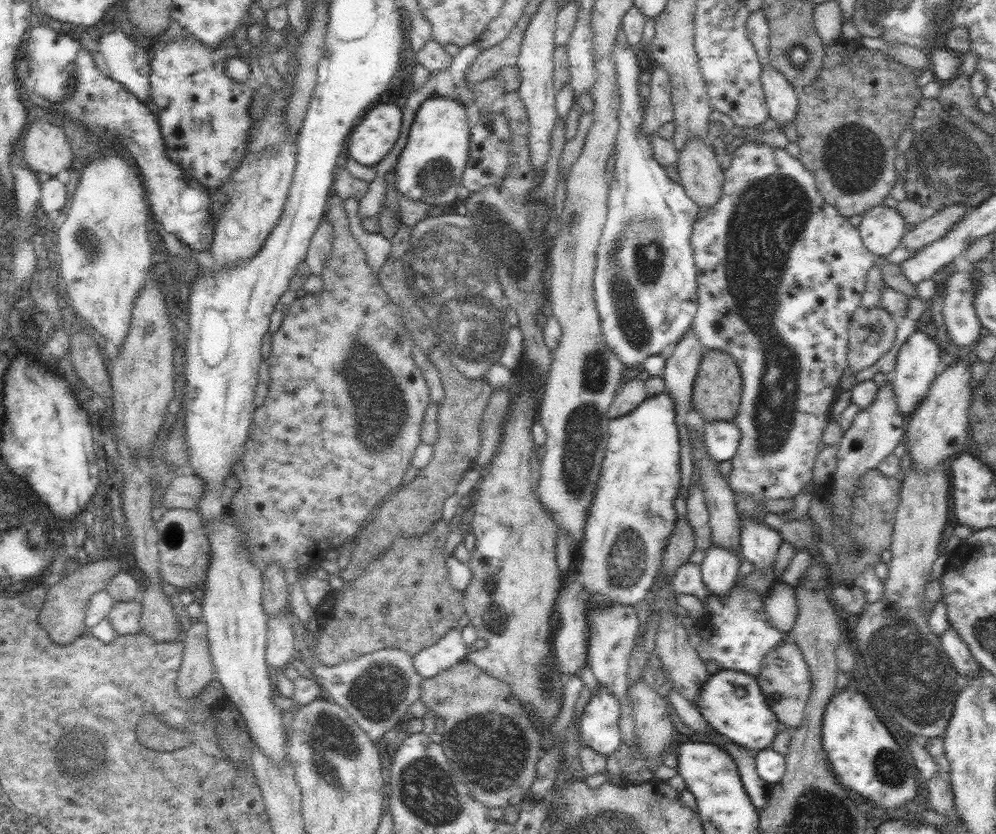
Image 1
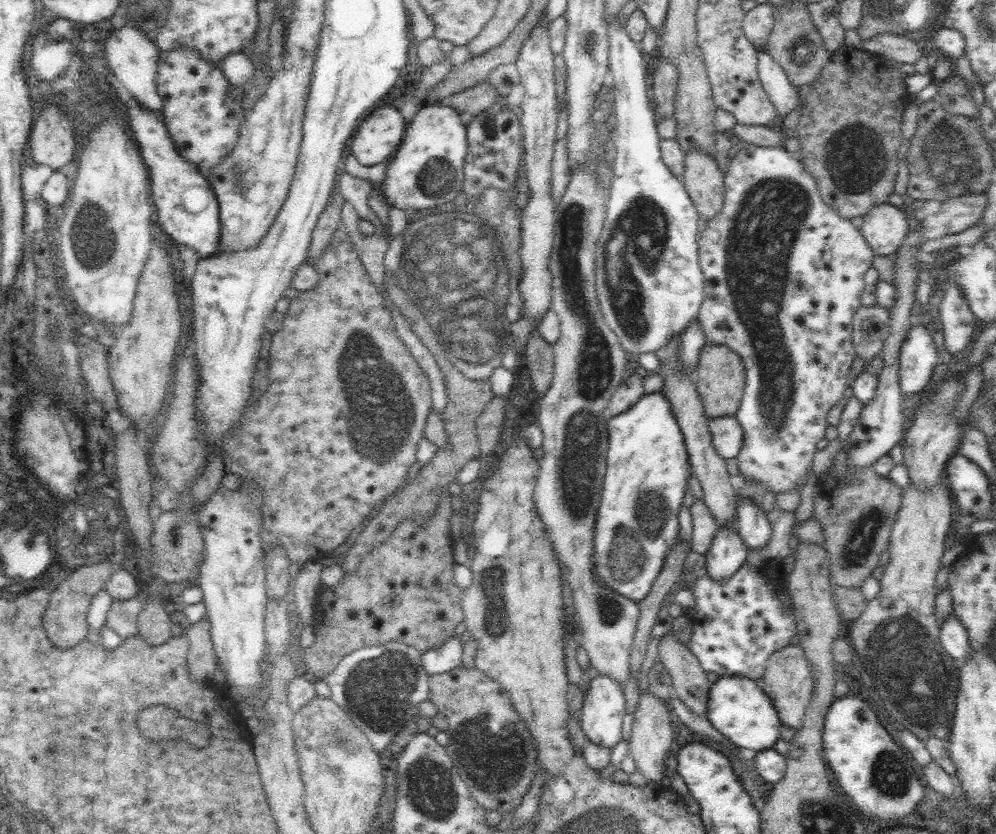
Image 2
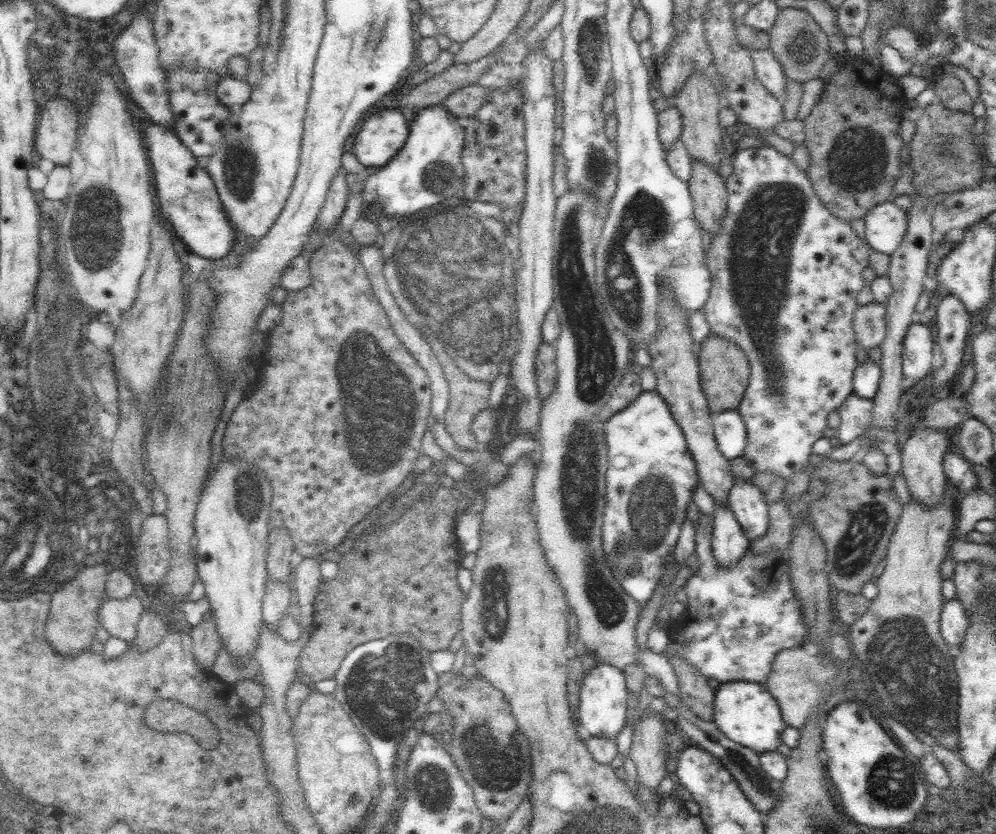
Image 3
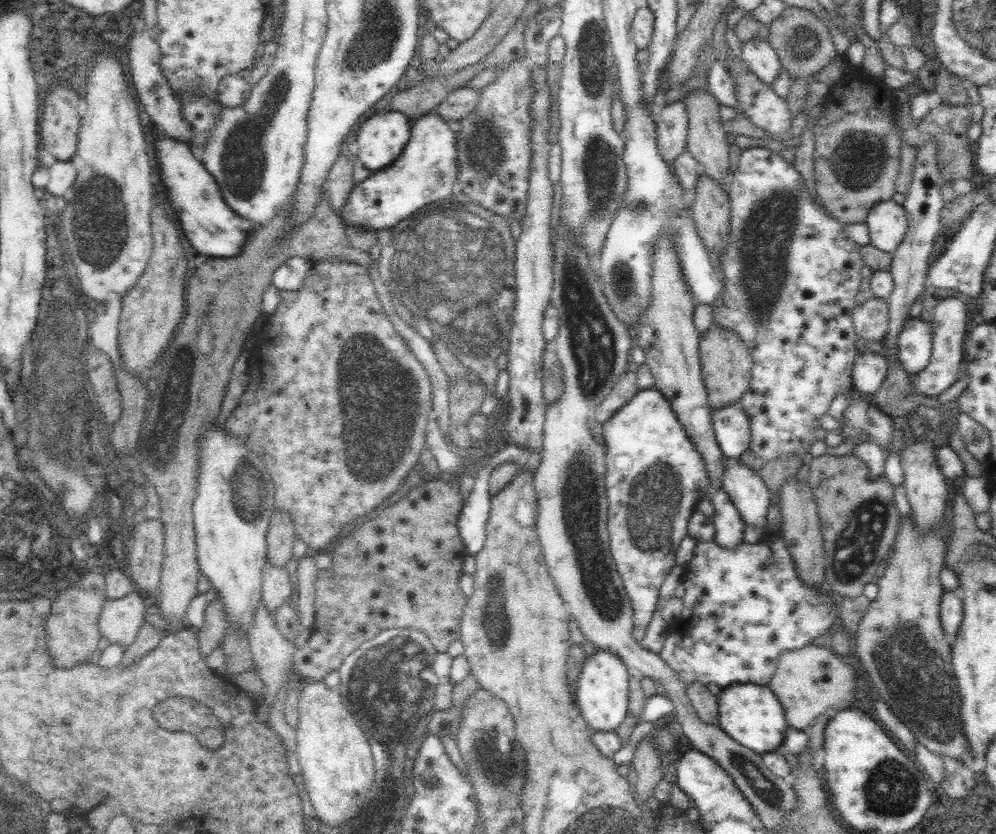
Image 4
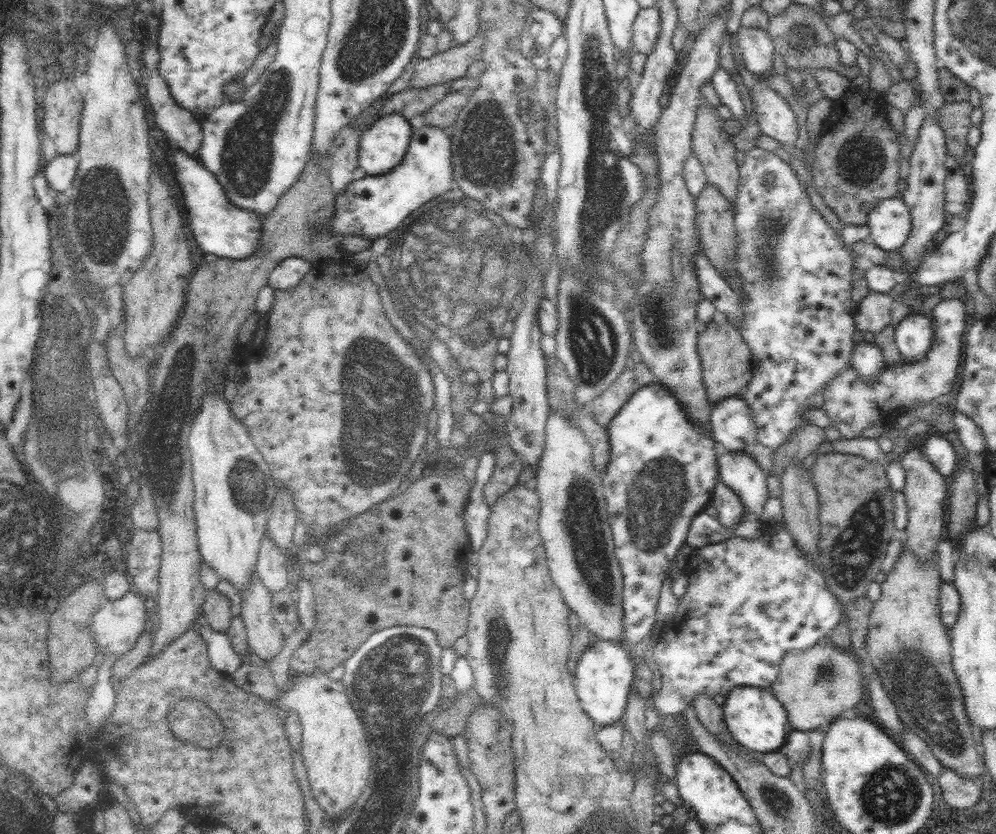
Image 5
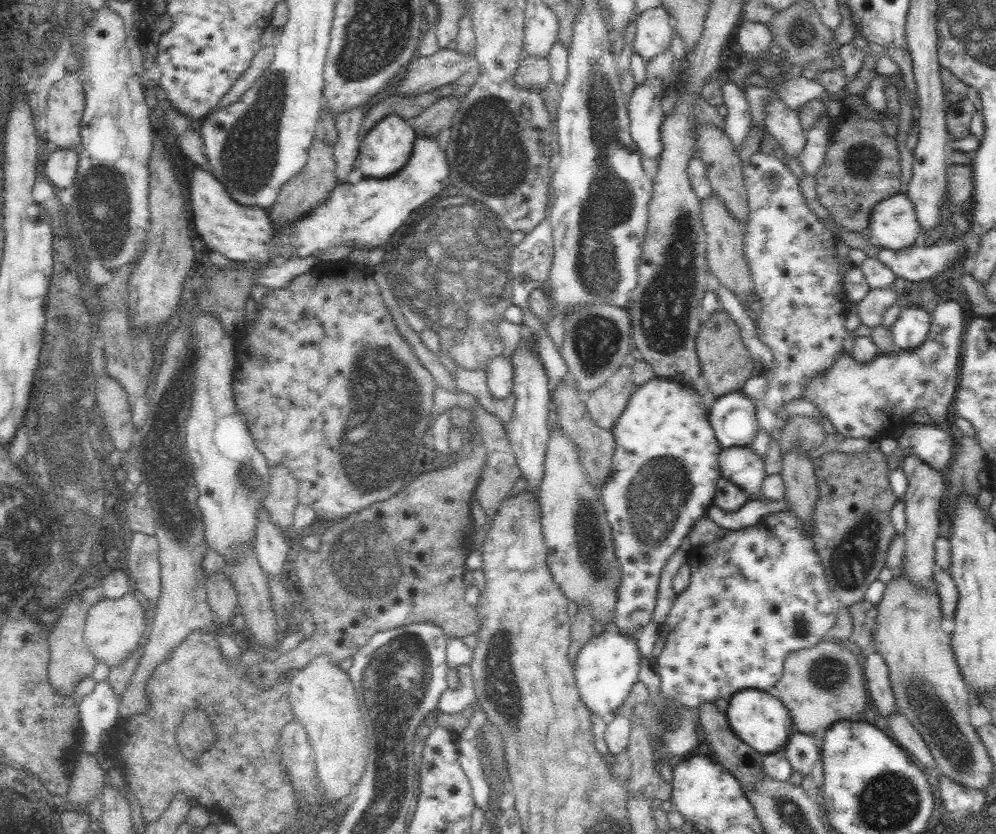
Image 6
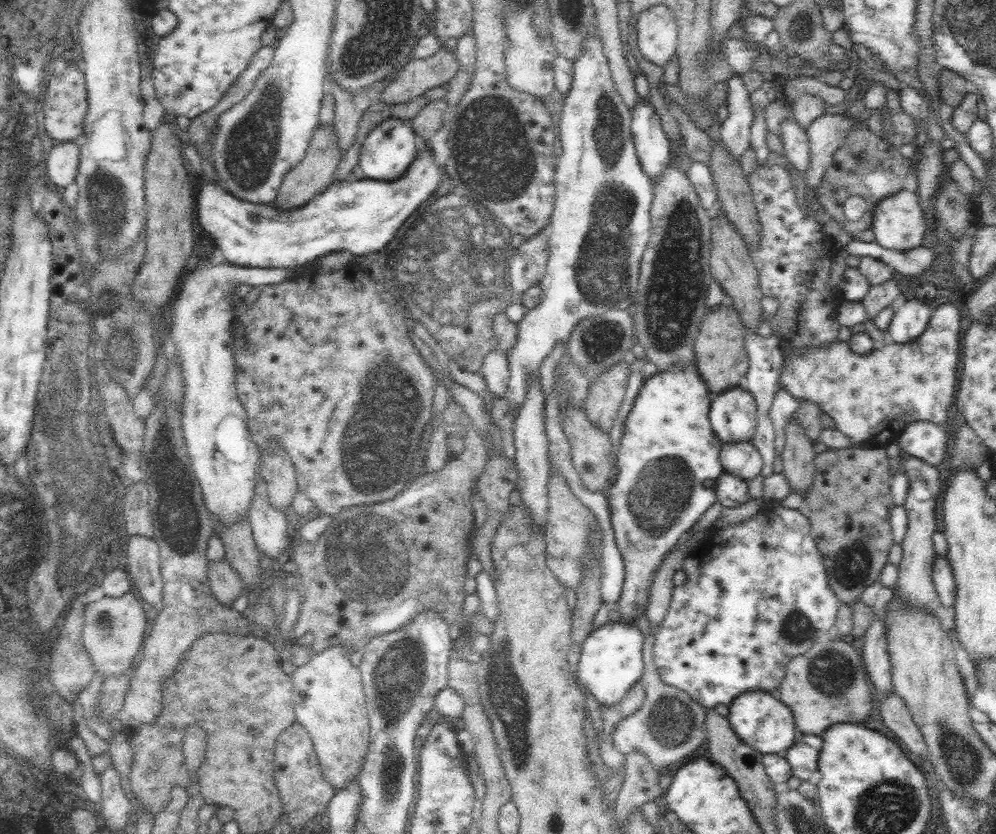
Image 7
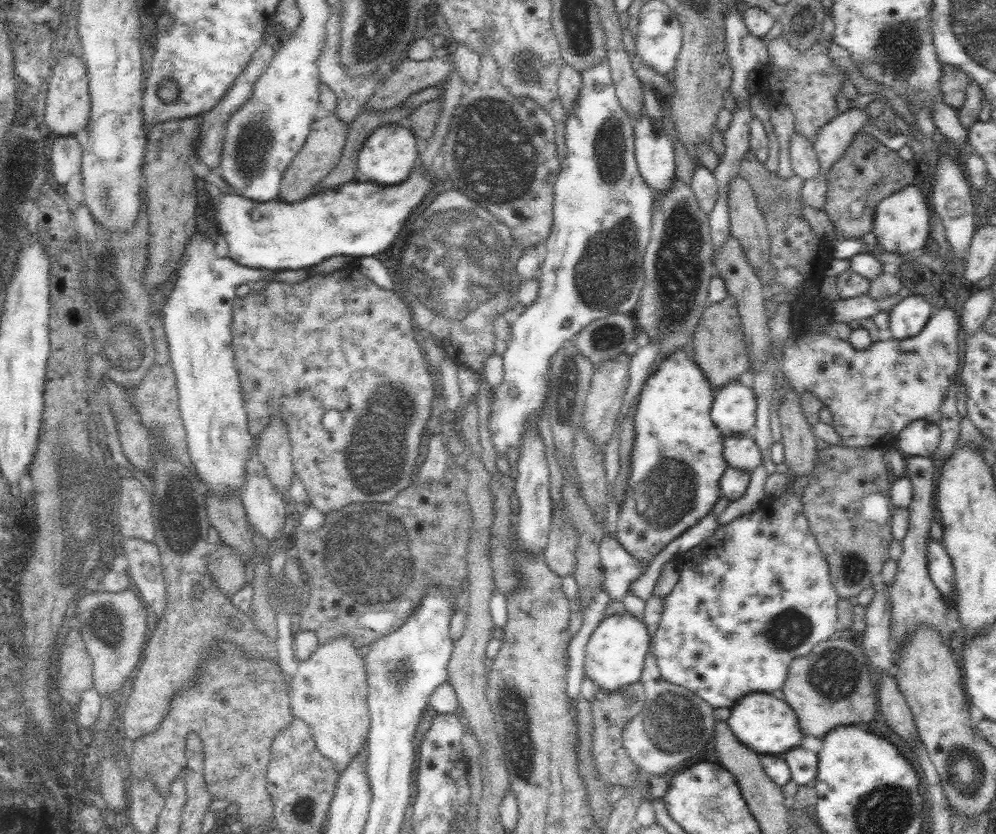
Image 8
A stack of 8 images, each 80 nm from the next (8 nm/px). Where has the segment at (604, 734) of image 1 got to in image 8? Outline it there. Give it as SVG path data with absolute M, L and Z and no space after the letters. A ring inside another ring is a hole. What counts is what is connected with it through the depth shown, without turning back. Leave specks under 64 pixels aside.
M628 611L602 619L586 643L585 676L604 690L628 689L629 685L641 680L650 639L652 636L648 634L643 619L634 617Z

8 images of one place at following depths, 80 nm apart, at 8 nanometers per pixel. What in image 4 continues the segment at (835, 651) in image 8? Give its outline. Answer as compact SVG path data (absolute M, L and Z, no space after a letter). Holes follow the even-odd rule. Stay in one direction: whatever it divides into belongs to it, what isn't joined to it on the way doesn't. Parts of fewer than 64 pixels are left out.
M818 643L785 651L780 655L768 687L783 706L785 719L790 727L806 730L808 726L814 725L816 718L827 708L838 706L844 699L853 702L856 694L854 684L858 674L856 669L842 661L842 657Z

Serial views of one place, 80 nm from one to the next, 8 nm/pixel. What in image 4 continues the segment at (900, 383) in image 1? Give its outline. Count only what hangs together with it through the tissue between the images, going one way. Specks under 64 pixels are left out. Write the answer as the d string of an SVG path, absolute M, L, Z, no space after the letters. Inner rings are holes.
M908 318L898 339L899 360L906 372L920 374L929 365L933 349L933 331L930 324L918 318Z

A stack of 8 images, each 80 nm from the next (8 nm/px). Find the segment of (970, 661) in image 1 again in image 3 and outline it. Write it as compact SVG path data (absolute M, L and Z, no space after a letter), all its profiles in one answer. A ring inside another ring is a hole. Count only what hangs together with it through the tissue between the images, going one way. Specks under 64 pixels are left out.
M956 597L943 603L939 625L941 635L952 652L955 652L961 647L969 623L969 618L966 616L964 607Z

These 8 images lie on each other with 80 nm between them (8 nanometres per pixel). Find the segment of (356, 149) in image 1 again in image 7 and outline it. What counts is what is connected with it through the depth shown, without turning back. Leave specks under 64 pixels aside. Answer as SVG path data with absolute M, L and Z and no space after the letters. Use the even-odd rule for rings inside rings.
M390 117L373 128L363 142L359 165L368 179L393 181L400 178L415 160L419 150L416 136L410 121Z

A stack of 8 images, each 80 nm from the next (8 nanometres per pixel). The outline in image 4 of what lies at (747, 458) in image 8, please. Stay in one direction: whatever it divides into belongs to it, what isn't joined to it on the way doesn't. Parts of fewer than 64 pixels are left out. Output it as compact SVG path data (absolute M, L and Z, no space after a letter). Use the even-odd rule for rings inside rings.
M725 458L723 489L732 499L746 525L766 529L771 493L758 471L752 471L742 461Z

